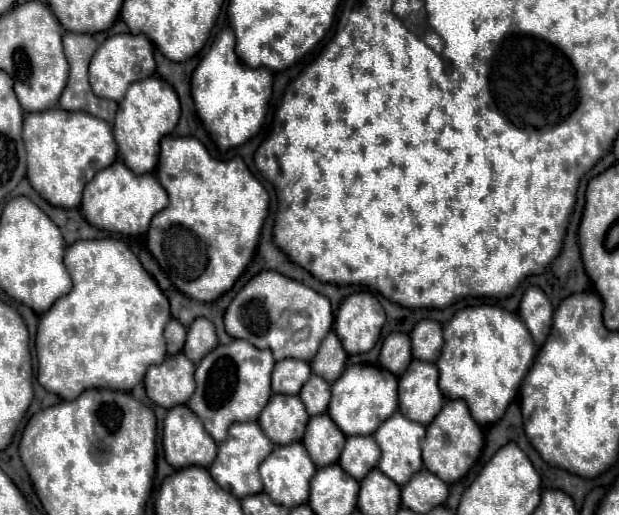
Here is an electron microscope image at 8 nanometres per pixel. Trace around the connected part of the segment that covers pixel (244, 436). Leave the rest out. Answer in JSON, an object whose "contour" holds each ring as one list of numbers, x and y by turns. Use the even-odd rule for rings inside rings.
{"contour":[[256,421,234,423,228,429,226,441,222,441,218,445,218,455,216,455,214,463,210,465,210,475,218,481,218,485,222,485,222,489,226,489,228,493,234,493,238,499,260,493,262,481,260,481,258,465,264,457,268,457,272,453,272,449,274,449,272,441,262,433,262,429]]}

